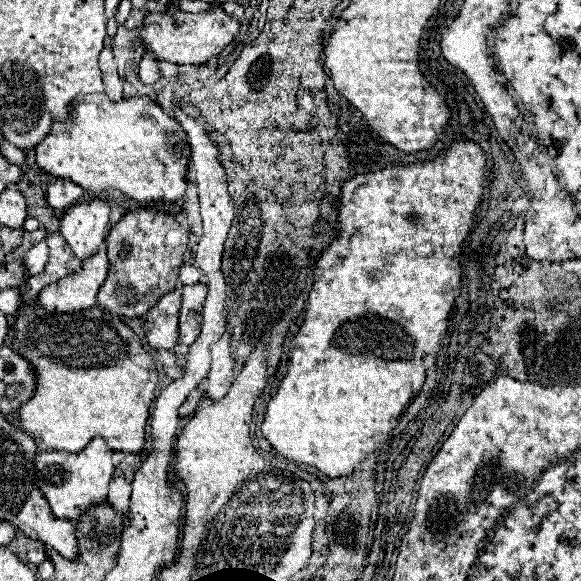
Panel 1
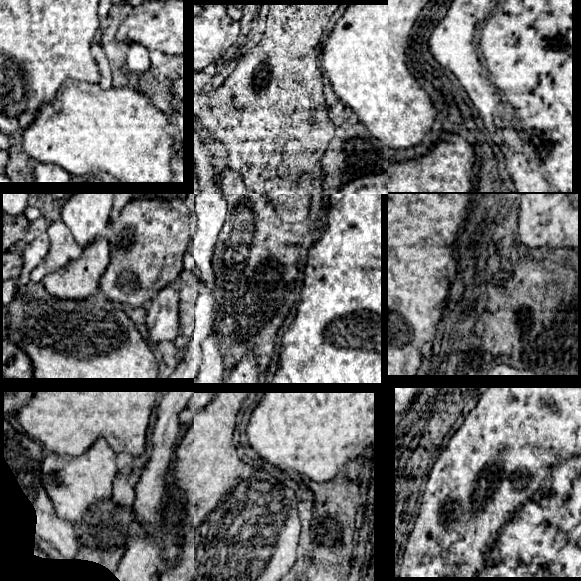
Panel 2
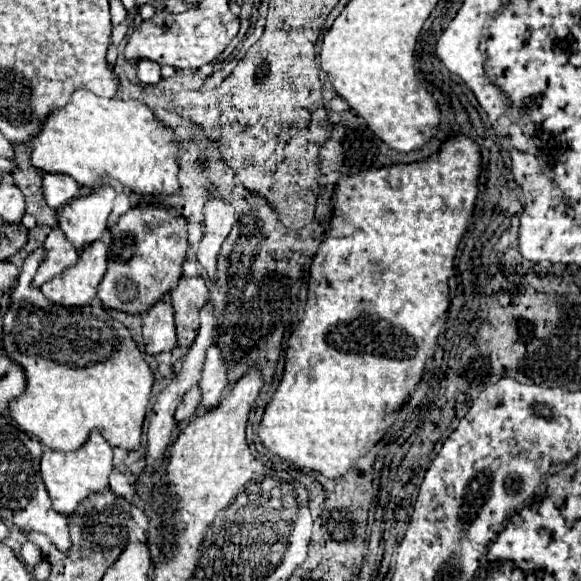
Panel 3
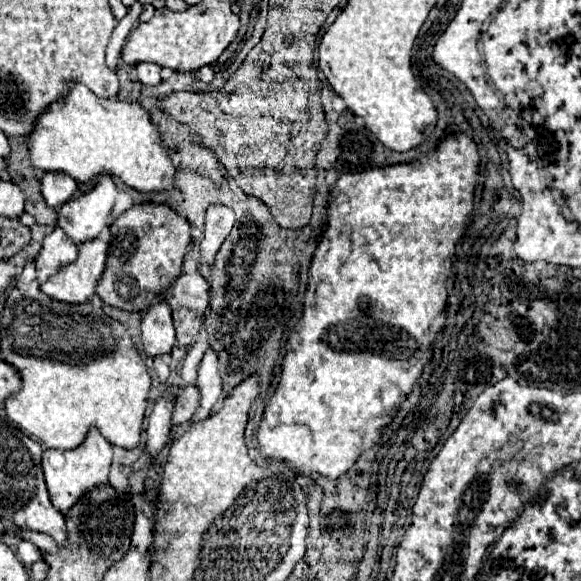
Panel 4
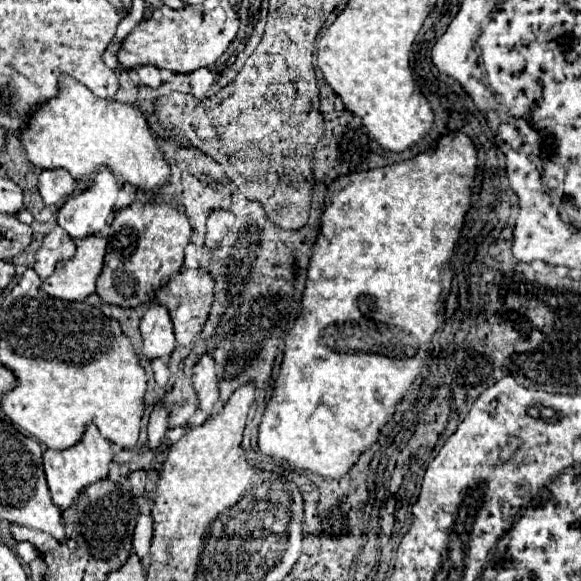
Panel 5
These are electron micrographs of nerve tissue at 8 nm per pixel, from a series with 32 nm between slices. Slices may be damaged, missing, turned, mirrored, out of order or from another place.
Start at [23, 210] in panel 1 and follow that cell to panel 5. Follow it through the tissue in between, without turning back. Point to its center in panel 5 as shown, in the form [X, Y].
[5, 197]

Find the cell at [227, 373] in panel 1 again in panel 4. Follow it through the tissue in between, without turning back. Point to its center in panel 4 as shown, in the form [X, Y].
[210, 382]

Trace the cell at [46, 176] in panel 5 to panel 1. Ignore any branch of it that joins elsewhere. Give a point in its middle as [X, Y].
[62, 194]

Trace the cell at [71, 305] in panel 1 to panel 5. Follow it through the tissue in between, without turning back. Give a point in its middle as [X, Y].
[75, 280]

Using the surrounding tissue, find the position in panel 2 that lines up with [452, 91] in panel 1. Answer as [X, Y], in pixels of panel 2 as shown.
[442, 89]

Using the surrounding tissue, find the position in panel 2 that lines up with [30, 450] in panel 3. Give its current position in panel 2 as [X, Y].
[33, 454]

